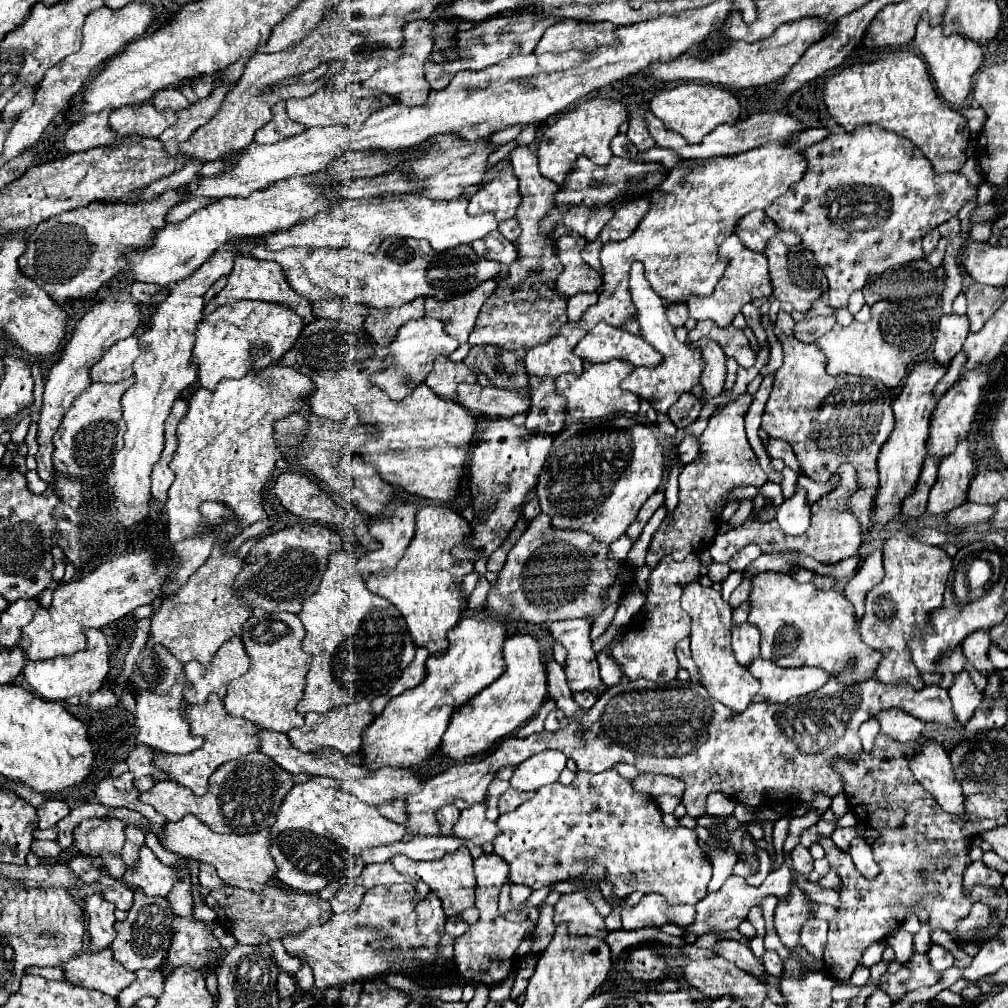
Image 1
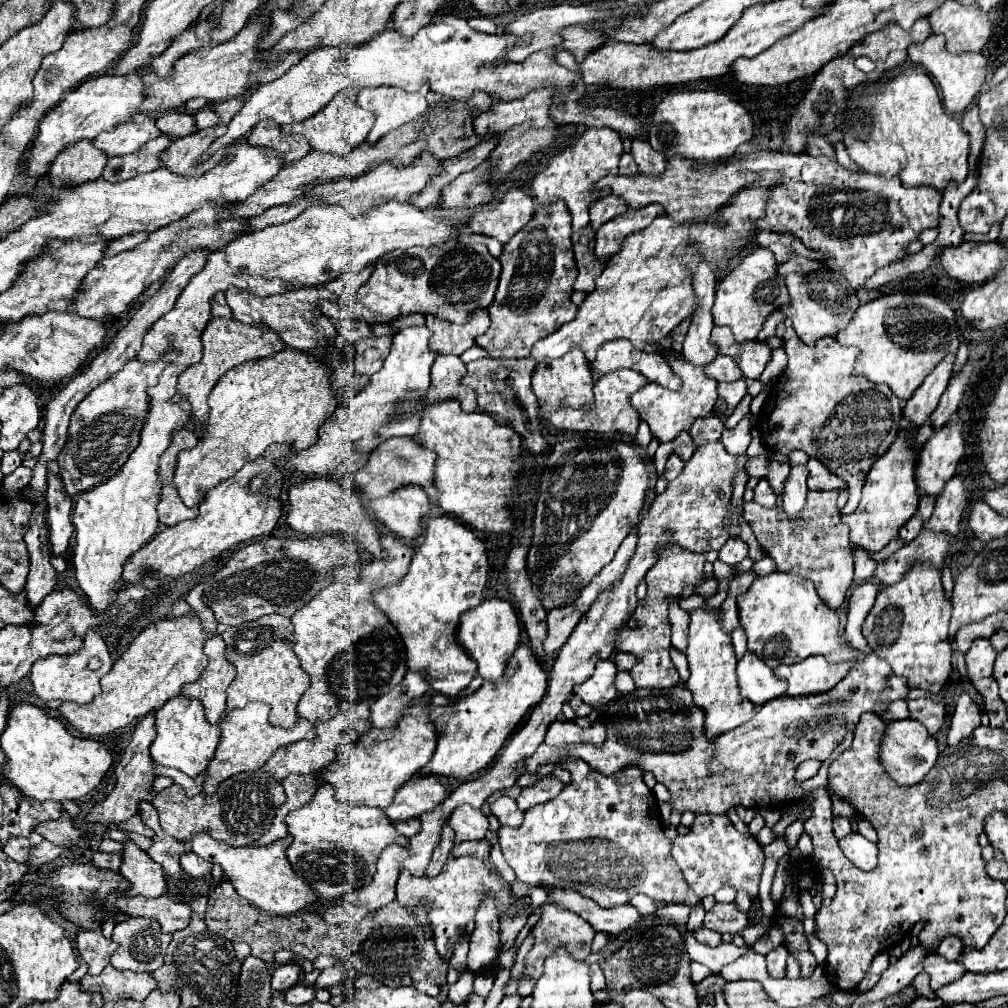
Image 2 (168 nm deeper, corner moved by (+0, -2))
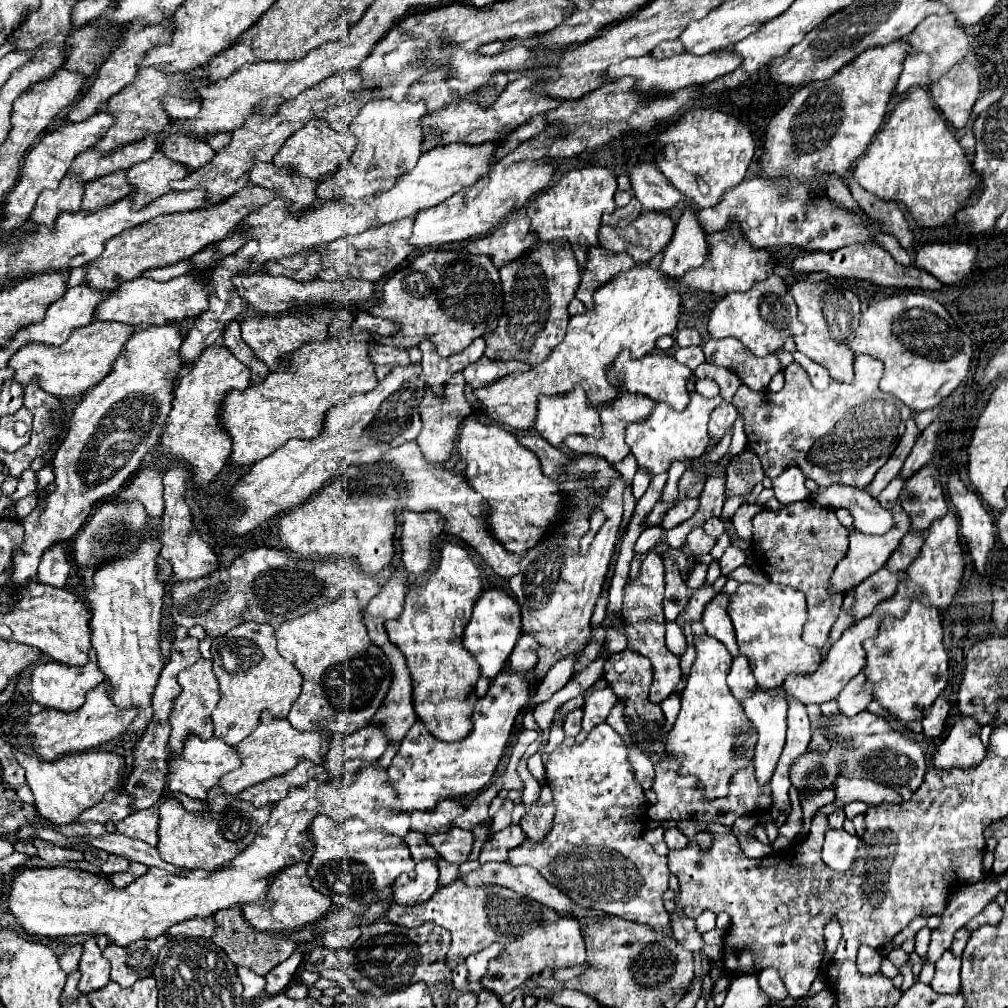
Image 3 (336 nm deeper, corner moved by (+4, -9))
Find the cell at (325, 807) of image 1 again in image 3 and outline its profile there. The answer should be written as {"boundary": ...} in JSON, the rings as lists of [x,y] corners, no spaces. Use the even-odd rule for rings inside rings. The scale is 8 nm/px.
{"boundary":[[[320,814],[312,820],[308,838],[314,844],[312,858],[308,860],[310,884],[320,894],[330,896],[332,908],[358,910],[372,900],[378,888],[392,884],[402,872],[414,878],[414,860],[408,852],[406,842],[400,836],[368,828],[360,818],[336,822]]]}

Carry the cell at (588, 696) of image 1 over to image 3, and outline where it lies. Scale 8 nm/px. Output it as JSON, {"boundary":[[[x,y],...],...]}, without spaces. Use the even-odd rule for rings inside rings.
{"boundary":[[[580,708],[572,710],[572,712],[566,716],[566,722],[564,722],[564,732],[566,732],[566,736],[578,736],[578,732],[580,732],[580,720],[582,720],[582,710],[580,710]]]}

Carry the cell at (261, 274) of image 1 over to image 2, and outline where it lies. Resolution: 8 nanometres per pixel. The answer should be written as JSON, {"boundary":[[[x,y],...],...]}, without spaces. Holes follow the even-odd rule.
{"boundary":[[[324,285],[292,289],[292,291],[286,291],[284,295],[274,295],[274,297],[254,297],[248,291],[238,291],[234,287],[228,289],[228,293],[226,293],[226,301],[228,301],[234,317],[240,323],[264,325],[264,327],[276,331],[284,345],[288,345],[292,349],[298,349],[298,351],[310,351],[310,349],[326,347],[326,345],[334,343],[336,329],[330,323],[330,319],[320,313],[318,300],[335,301],[337,298],[338,296]]]}

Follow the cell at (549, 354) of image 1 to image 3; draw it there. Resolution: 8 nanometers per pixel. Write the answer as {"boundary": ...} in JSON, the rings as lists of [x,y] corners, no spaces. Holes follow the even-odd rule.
{"boundary":[[[574,388],[568,396],[540,396],[534,426],[552,446],[560,446],[568,434],[602,434],[598,408],[588,404],[582,388]]]}

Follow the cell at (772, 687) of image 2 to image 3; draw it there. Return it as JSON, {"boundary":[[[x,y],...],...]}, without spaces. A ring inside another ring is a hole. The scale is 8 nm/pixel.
{"boundary":[[[756,686],[752,690],[752,694],[748,698],[744,698],[740,702],[744,706],[746,716],[750,718],[750,722],[756,726],[758,730],[758,742],[756,742],[756,750],[754,750],[754,762],[756,762],[756,780],[760,784],[766,784],[776,768],[776,762],[782,754],[784,742],[786,742],[786,714],[788,714],[788,702],[782,694],[778,694],[778,690],[764,690],[760,686]]]}

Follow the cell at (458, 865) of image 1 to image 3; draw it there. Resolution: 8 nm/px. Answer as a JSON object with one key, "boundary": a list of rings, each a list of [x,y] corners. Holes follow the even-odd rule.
{"boundary":[[[456,878],[454,882],[440,886],[432,898],[428,898],[422,904],[416,906],[404,906],[404,904],[390,904],[388,918],[394,924],[404,924],[406,928],[416,928],[424,922],[434,922],[442,928],[446,928],[452,934],[450,952],[446,956],[446,966],[454,970],[458,964],[466,960],[466,956],[480,952],[480,948],[486,948],[492,942],[502,942],[506,946],[503,953],[491,960],[488,972],[482,978],[482,984],[486,990],[492,990],[498,996],[508,994],[516,986],[524,984],[528,978],[538,976],[546,966],[550,968],[570,968],[576,964],[586,962],[586,948],[582,940],[580,922],[572,916],[558,916],[550,908],[540,906],[534,900],[516,896],[516,892],[500,886],[482,886],[472,888],[464,884],[464,878]]]}

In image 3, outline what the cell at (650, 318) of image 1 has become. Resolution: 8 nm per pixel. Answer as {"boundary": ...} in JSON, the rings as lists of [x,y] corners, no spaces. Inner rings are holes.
{"boundary":[[[696,390],[690,392],[690,404],[682,410],[676,412],[674,408],[668,408],[668,404],[656,402],[654,410],[650,412],[648,418],[636,424],[628,424],[626,428],[626,444],[630,446],[632,454],[638,460],[638,466],[646,468],[652,476],[666,472],[674,460],[692,460],[704,454],[706,444],[708,444],[708,418],[710,412],[722,402],[722,396],[706,398],[698,394]]]}

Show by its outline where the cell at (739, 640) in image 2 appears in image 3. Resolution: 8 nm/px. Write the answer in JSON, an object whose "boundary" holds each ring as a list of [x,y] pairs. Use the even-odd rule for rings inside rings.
{"boundary":[[[742,654],[734,656],[734,662],[732,662],[732,668],[730,668],[730,674],[728,674],[728,686],[730,686],[736,700],[742,700],[746,696],[746,692],[756,686],[750,664]]]}

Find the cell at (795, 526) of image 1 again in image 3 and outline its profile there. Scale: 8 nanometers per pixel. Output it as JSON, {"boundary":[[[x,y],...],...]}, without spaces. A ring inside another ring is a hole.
{"boundary":[[[790,466],[780,476],[776,476],[772,488],[774,488],[774,494],[776,494],[778,502],[780,504],[790,504],[790,502],[808,498],[810,490],[804,486],[804,480],[806,478],[804,478],[802,470],[796,468],[796,466]]]}

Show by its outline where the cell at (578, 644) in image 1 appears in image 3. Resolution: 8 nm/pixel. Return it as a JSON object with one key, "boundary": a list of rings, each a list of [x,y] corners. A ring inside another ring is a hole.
{"boundary":[[[610,686],[606,688],[590,688],[586,694],[584,694],[584,718],[582,718],[582,730],[584,732],[590,732],[596,724],[604,722],[610,708],[614,706],[616,702],[616,694],[612,692]]]}

